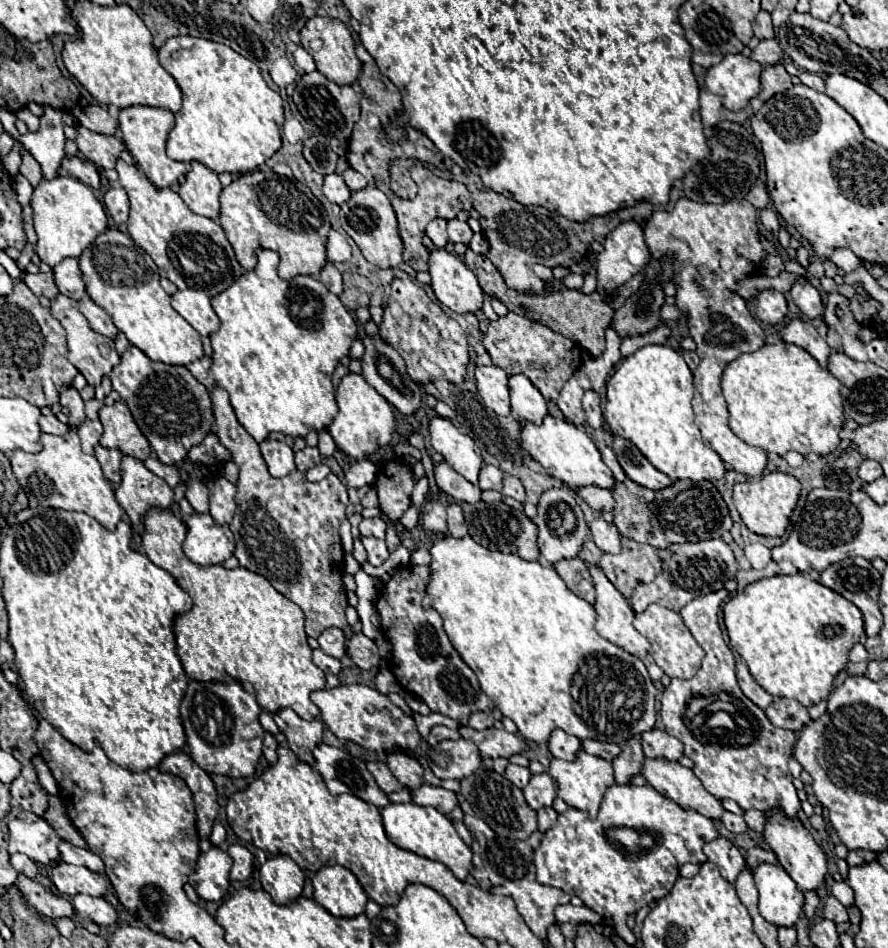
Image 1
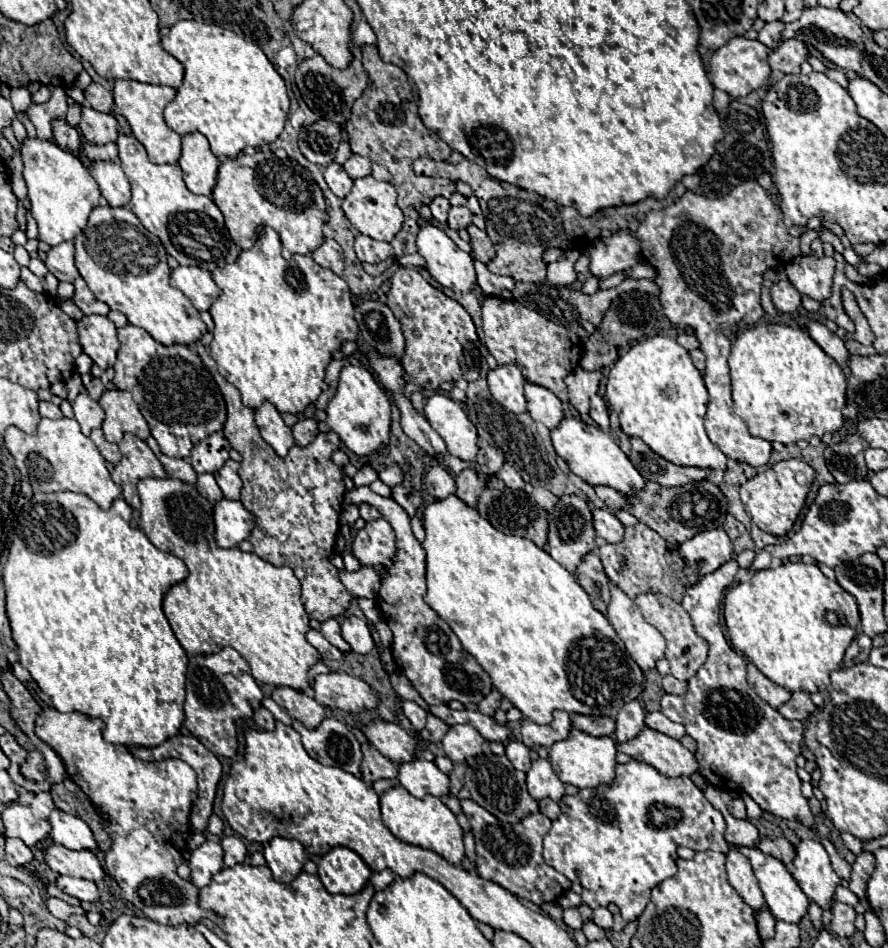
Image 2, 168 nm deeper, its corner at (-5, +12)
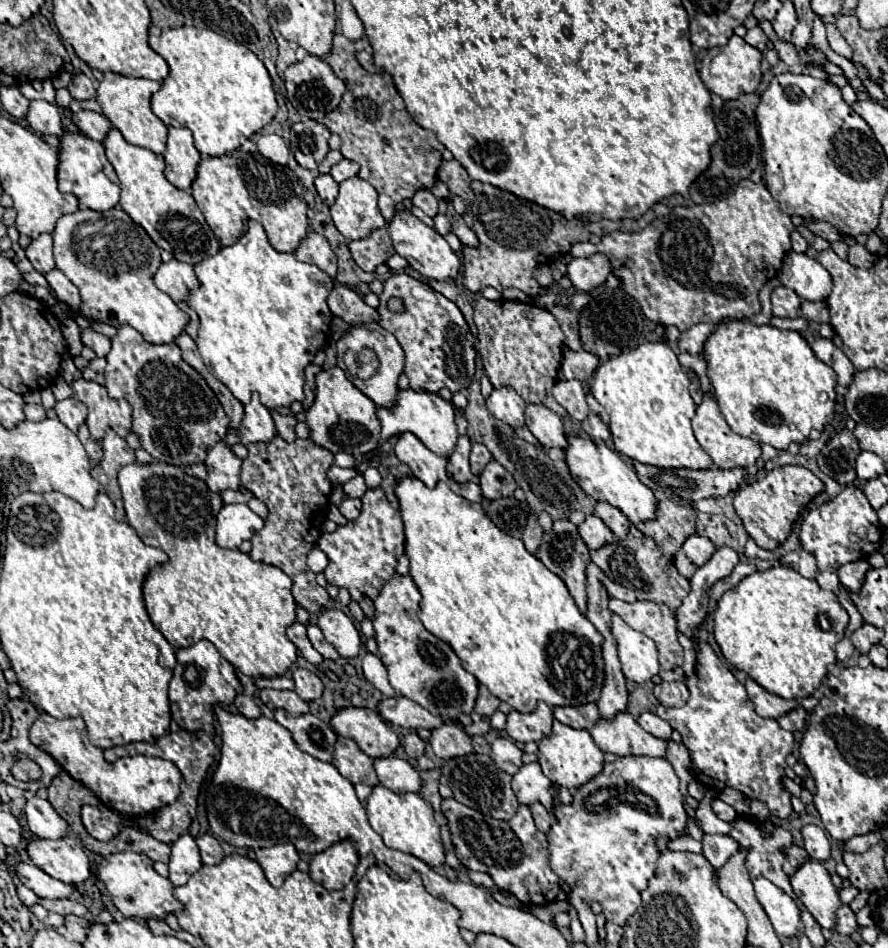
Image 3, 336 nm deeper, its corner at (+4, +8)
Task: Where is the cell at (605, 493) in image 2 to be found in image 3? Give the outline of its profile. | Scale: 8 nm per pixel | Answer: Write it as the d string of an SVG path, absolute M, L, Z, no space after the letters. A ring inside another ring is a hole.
M597 502L595 504L595 516L599 516L611 528L611 532L617 538L625 538L627 536L631 522L627 520L627 516L619 508L611 506L609 502Z

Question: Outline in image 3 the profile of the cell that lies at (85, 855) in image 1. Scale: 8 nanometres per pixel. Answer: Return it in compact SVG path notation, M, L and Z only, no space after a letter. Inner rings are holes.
M29 796L27 804L25 804L25 818L27 818L27 826L29 830L37 836L37 838L45 838L45 840L59 840L65 838L69 834L69 826L67 822L53 810L53 806L37 796Z

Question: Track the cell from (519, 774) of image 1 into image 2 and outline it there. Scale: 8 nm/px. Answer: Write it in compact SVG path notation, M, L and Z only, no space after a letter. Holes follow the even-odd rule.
M510 740L506 744L506 756L508 760L512 762L512 766L516 770L522 770L522 772L528 772L530 770L530 756L528 756L528 746L524 746L522 742L516 742L516 740Z

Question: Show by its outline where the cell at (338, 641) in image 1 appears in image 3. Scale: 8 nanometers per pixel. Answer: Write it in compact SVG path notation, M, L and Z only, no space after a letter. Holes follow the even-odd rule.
M309 624L309 626L307 626L307 636L309 636L313 648L315 648L323 658L331 658L331 660L337 660L337 658L339 658L339 654L337 654L335 648L325 640L325 636L323 636L323 632L321 632L321 628L319 628L317 624Z

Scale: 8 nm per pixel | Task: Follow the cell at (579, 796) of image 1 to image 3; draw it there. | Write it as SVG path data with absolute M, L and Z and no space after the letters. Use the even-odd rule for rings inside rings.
M555 720L553 734L539 742L539 764L543 768L543 774L555 786L579 788L603 772L603 752L597 748L587 730L575 730Z

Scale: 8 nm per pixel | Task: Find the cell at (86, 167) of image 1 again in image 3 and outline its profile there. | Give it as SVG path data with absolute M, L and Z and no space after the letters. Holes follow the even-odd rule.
M33 100L31 108L27 112L27 122L29 126L39 132L39 134L49 134L49 136L63 136L63 124L61 124L61 114L59 108L45 102L45 100Z

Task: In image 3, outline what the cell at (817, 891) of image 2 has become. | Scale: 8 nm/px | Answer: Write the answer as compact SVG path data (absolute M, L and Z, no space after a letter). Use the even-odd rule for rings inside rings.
M805 860L791 876L791 886L809 914L823 928L833 928L833 912L841 906L841 900L825 866L817 860Z

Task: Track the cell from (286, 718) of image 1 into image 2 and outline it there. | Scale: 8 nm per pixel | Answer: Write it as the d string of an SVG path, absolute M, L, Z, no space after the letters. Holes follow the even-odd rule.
M278 686L272 692L272 700L282 706L290 718L296 718L304 722L306 728L316 728L324 718L324 706L318 704L314 698L310 698L304 692L298 692L294 688Z

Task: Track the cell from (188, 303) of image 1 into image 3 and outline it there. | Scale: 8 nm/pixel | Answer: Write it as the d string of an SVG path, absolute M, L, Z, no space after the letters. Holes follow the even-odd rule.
M179 260L163 262L155 274L155 286L169 294L173 302L187 302L189 292L199 288L199 280L193 272L191 264L183 264Z

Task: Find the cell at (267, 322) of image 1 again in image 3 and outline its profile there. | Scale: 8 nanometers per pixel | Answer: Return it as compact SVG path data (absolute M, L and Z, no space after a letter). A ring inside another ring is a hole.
M249 220L249 228L237 244L223 246L219 256L211 256L211 260L195 264L195 274L201 286L189 292L187 304L199 314L201 320L197 346L209 372L221 380L241 404L249 404L251 392L259 392L261 404L269 410L303 402L303 370L329 340L333 314L327 306L327 296L335 286L333 278L313 264L299 262L293 254L275 252L267 240L265 228L255 220Z

